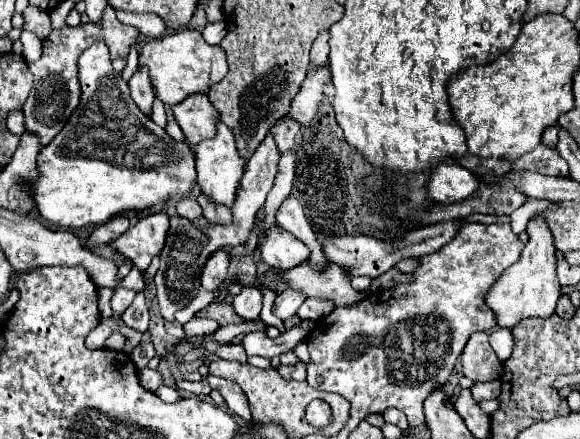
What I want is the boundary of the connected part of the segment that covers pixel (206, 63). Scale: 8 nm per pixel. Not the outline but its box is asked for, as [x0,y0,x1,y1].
[139,30,227,104]

